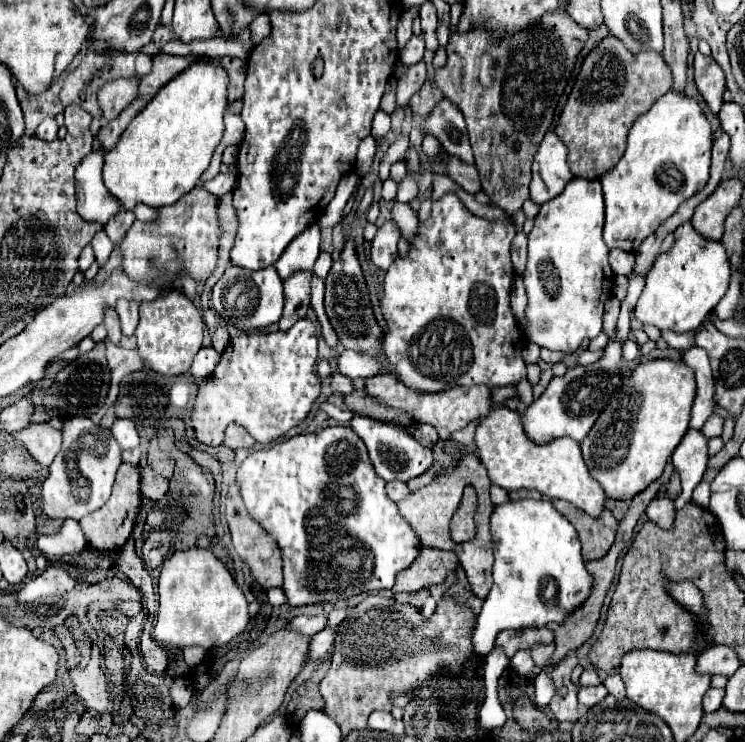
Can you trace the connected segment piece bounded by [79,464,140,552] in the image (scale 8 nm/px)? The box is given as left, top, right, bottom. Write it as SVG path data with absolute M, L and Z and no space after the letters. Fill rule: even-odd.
M122 464L118 468L116 482L114 482L114 488L112 488L112 494L110 494L108 502L100 510L88 514L79 521L87 546L94 548L94 550L100 550L100 552L120 550L124 546L124 542L128 540L132 528L134 528L138 508L140 508L140 474L136 470L136 466Z

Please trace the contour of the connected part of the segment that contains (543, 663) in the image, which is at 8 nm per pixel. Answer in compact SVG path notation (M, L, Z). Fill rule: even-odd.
M548 644L548 646L534 646L532 650L530 650L530 654L532 654L532 658L534 658L534 664L538 666L538 668L548 668L548 662L550 662L550 656L552 656L552 652L554 652L554 644Z

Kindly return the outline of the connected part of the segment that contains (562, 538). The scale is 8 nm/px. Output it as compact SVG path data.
M508 500L494 506L490 516L490 534L494 542L494 586L484 600L484 606L474 626L474 648L486 656L492 650L494 638L502 630L540 628L550 622L562 622L590 594L592 576L584 568L580 556L580 540L574 526L548 500Z

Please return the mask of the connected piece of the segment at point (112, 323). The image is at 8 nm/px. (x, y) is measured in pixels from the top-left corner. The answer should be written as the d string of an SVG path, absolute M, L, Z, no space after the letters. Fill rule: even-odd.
M104 308L104 322L102 322L104 326L106 326L106 330L108 330L108 338L112 340L112 342L120 342L120 336L122 336L122 332L120 332L120 322L118 322L118 314L116 314L116 310L114 308Z

